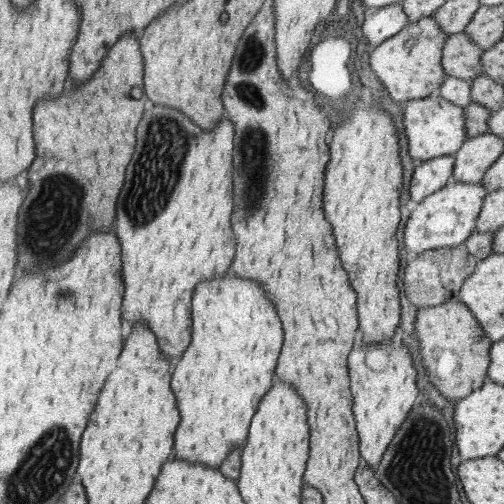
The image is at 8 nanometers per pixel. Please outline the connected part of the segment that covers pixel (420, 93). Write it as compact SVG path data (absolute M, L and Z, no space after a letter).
M432 16L409 23L376 47L369 58L370 69L386 87L390 98L398 104L436 94L447 76L441 58L448 37Z

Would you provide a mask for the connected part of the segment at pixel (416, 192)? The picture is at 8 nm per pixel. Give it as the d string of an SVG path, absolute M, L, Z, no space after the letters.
M454 155L440 156L416 164L410 182L410 198L417 203L452 180Z

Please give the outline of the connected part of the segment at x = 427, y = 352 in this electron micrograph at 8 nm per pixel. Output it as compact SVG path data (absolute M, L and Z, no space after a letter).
M448 299L441 305L419 309L414 328L422 367L428 371L428 380L448 401L458 402L466 398L489 380L487 374L493 343L461 300Z

